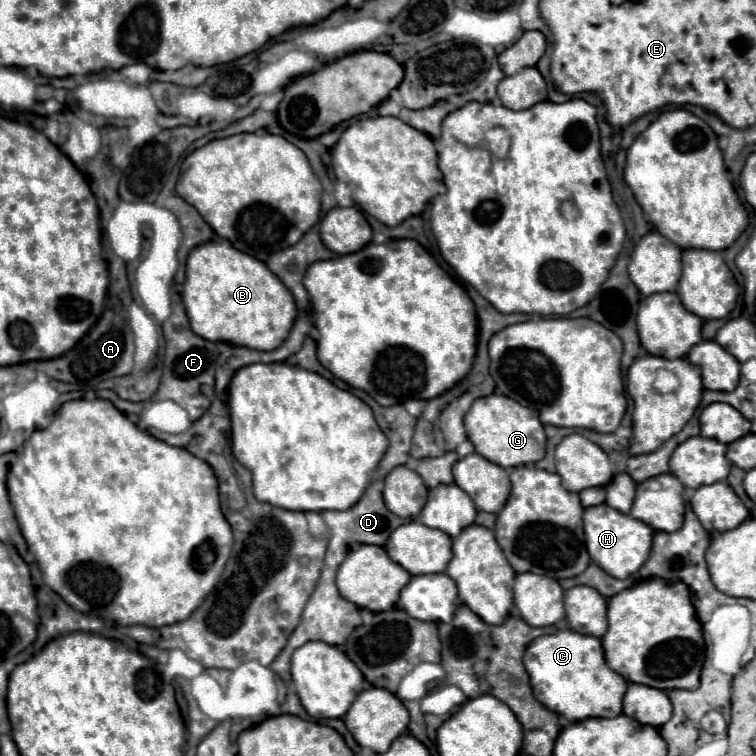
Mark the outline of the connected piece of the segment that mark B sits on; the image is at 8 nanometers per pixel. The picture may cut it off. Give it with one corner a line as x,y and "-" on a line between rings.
207,241
189,253
181,299
195,335
259,351
277,349
297,315
293,295
277,275
259,259
231,247
229,241

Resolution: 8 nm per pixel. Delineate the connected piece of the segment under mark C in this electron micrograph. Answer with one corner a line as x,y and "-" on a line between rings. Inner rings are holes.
571,629
541,635
529,643
523,655
523,665
529,673
535,699
549,711
565,715
571,723
589,717
617,717
623,711
621,701
627,691
627,681
607,667
601,639
593,635
579,635

